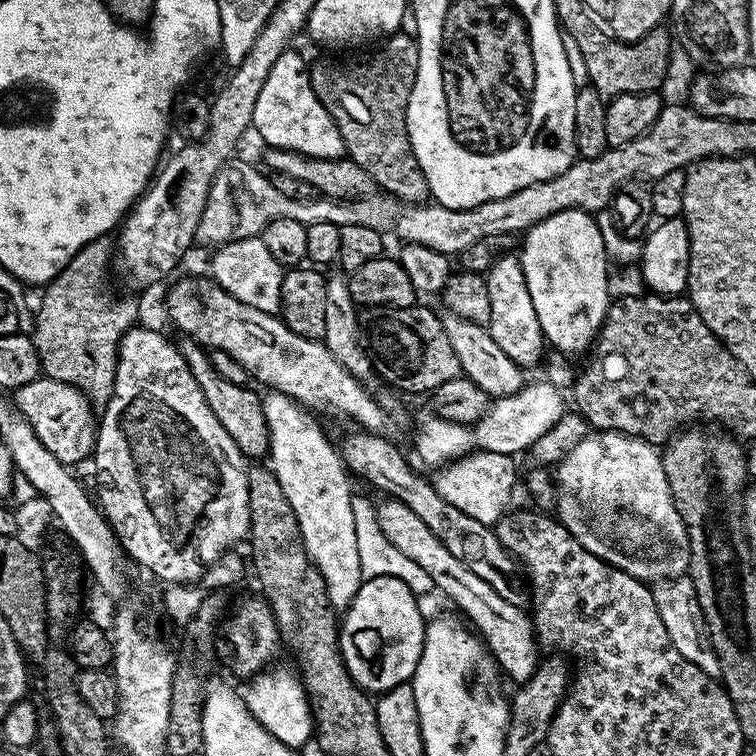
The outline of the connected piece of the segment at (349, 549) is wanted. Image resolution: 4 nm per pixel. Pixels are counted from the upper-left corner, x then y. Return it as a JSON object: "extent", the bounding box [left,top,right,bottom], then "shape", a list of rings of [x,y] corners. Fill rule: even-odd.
{"extent":[262,390,364,610],"shape":[[[268,390],[265,393],[262,403],[268,427],[267,463],[274,478],[278,478],[278,486],[282,486],[282,494],[286,494],[290,507],[294,509],[304,549],[318,574],[322,574],[322,582],[333,608],[343,610],[354,594],[358,594],[364,580],[362,566],[358,562],[357,535],[354,534],[353,481],[344,466],[343,455],[316,425],[312,417],[315,415],[284,392]]]}

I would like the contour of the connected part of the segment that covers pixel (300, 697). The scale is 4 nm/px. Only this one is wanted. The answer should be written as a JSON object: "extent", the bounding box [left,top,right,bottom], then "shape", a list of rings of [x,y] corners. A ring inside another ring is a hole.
{"extent":[242,668,314,749],"shape":[[[276,668],[273,672],[261,671],[251,677],[242,697],[245,706],[258,723],[262,725],[279,742],[292,749],[303,749],[307,740],[314,736],[314,716],[310,711],[310,697],[304,691],[301,677],[295,671],[288,668]]]}

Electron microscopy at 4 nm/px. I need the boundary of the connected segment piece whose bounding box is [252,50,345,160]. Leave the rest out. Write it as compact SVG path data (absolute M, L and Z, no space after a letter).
M295 50L283 52L278 62L274 62L266 86L262 86L262 94L258 94L258 102L254 105L252 128L265 140L265 145L274 148L327 160L339 160L345 155L342 134L338 134L338 126L322 102L318 102L309 69L306 64L304 68L304 60Z

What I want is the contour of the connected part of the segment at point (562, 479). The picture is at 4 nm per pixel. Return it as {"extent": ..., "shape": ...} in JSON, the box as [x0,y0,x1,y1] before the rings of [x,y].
{"extent":[554,430,690,582],"shape":[[[596,430],[591,433],[593,436],[584,436],[564,457],[560,460],[560,465],[554,471],[554,508],[557,508],[558,519],[564,528],[573,538],[578,541],[586,550],[590,550],[590,554],[594,554],[598,558],[602,558],[610,566],[614,566],[618,570],[622,570],[626,574],[630,574],[635,580],[643,580],[645,582],[655,582],[657,580],[674,580],[683,577],[688,570],[690,562],[690,538],[686,526],[682,522],[682,518],[678,514],[678,510],[672,501],[670,494],[670,486],[666,482],[666,474],[664,473],[664,461],[661,453],[657,451],[653,445],[640,440],[636,436],[627,436],[621,432],[606,432]]]}

